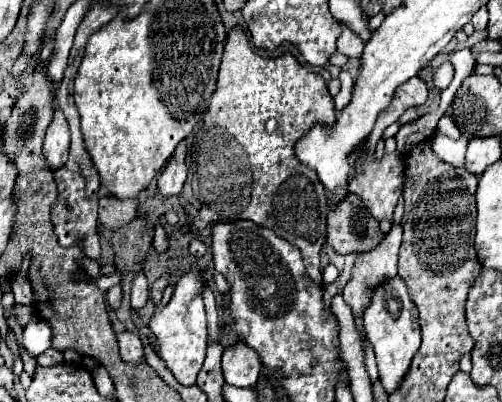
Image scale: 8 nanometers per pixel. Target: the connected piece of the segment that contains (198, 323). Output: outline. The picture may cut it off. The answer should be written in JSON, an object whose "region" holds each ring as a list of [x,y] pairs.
{"region":[[[201,271],[185,273],[175,285],[171,301],[161,309],[157,307],[149,321],[149,329],[155,335],[157,355],[165,361],[165,367],[173,373],[173,377],[181,385],[195,385],[197,373],[201,371],[203,361],[205,361],[207,317],[205,317],[205,307],[203,307],[203,297],[201,297],[203,283],[205,283],[205,277]]]}

